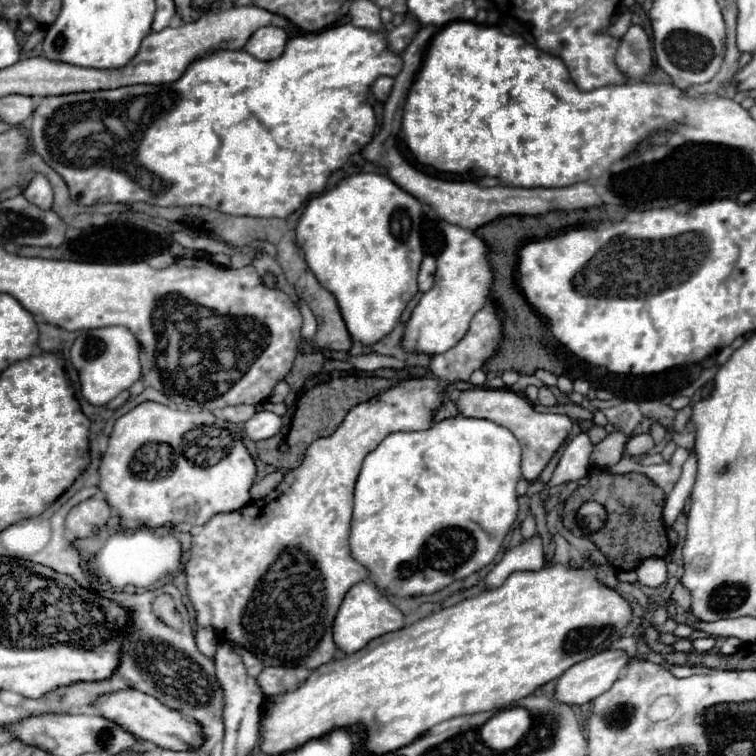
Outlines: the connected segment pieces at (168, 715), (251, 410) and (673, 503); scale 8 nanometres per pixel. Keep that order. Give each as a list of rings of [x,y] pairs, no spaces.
[[[126,689],[126,691],[112,693],[112,695],[102,695],[102,697],[96,699],[94,707],[98,707],[100,713],[106,719],[116,721],[118,725],[122,725],[126,731],[130,731],[138,739],[152,741],[154,745],[158,745],[162,749],[170,749],[170,751],[194,751],[194,749],[200,749],[204,745],[204,741],[206,741],[206,733],[204,733],[200,723],[184,719],[172,707],[166,707],[162,701],[154,699],[152,695],[140,693],[136,689]]]
[[[234,405],[234,407],[220,409],[220,417],[226,421],[232,421],[236,425],[244,425],[246,419],[250,419],[254,413],[256,413],[254,405]]]
[[[690,453],[688,461],[684,463],[684,471],[682,471],[680,481],[676,483],[672,493],[666,497],[664,521],[666,521],[668,527],[672,527],[676,517],[684,511],[686,499],[690,497],[690,491],[692,491],[692,485],[694,485],[694,477],[696,477],[696,457],[694,457],[694,453]]]

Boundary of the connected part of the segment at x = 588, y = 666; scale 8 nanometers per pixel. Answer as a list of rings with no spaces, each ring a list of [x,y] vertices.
[[[610,649],[598,655],[592,655],[576,665],[572,665],[556,685],[554,697],[560,703],[584,705],[594,697],[608,691],[614,681],[620,677],[622,669],[628,667],[630,657],[626,651]]]

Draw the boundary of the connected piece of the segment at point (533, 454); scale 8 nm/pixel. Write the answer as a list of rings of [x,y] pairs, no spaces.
[[[468,389],[458,395],[454,401],[458,403],[458,411],[464,417],[478,417],[478,419],[490,419],[514,433],[522,447],[522,477],[526,481],[536,481],[542,469],[548,465],[552,455],[558,451],[562,441],[572,431],[572,421],[566,415],[558,413],[540,413],[536,411],[524,395],[508,391],[508,389]]]

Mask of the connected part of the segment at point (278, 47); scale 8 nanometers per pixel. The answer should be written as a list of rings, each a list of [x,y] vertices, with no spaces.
[[[268,25],[268,27],[260,27],[248,39],[248,43],[244,45],[244,51],[260,61],[270,61],[282,55],[286,41],[288,41],[288,33],[284,29]]]

